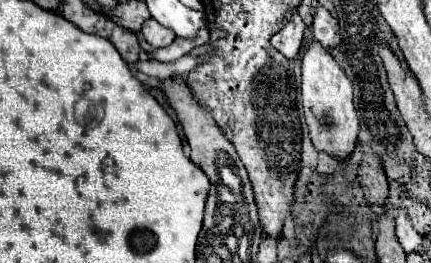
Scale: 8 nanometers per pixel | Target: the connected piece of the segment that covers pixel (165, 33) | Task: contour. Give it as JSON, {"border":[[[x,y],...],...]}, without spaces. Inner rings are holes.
{"border":[[[148,18],[142,26],[142,36],[144,40],[154,46],[154,48],[164,48],[170,46],[176,38],[176,34],[170,28],[164,28],[162,24],[158,24],[154,18]]]}

